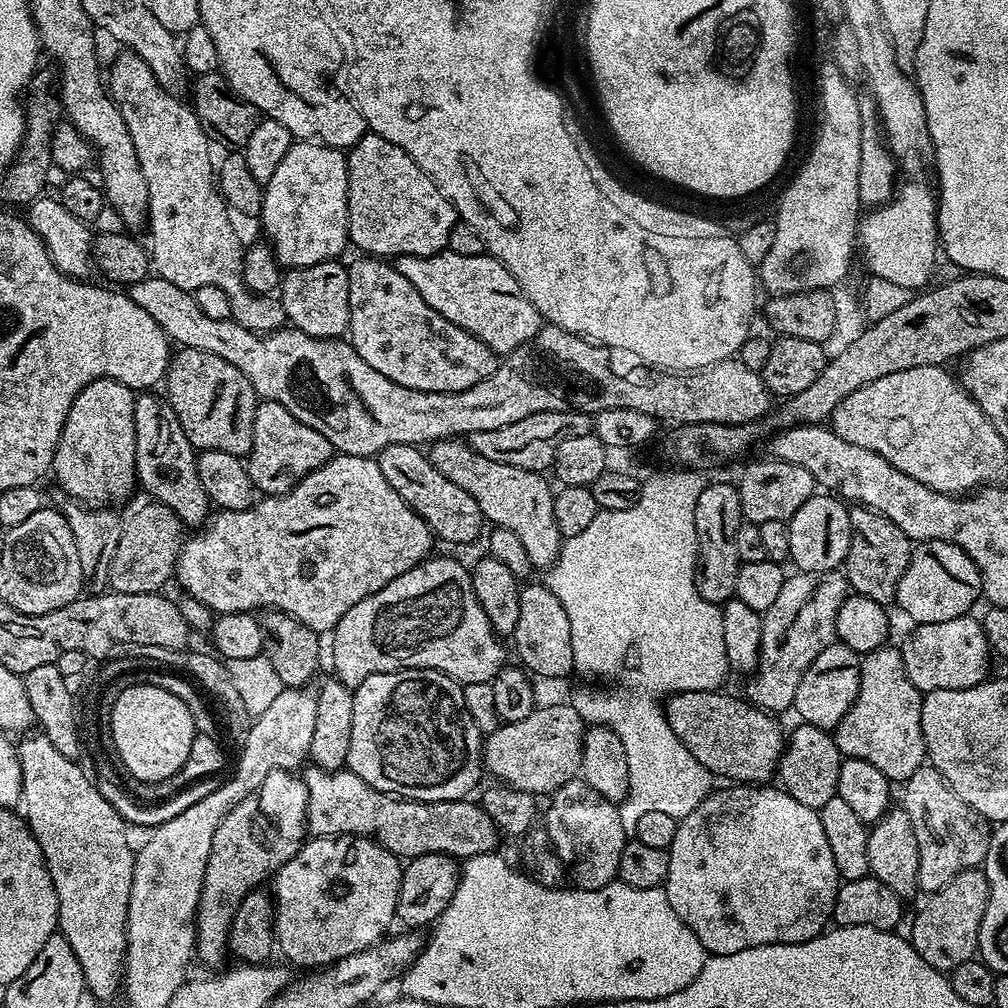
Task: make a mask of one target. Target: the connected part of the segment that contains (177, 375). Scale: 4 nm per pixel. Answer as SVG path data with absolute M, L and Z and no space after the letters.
M180 348L168 361L166 377L166 399L168 405L178 414L178 422L182 422L182 430L186 430L186 438L190 438L192 447L203 451L225 451L239 458L247 457L254 442L254 418L258 397L250 378L238 370L238 366L230 366L226 358L218 358L218 354L206 354L206 350Z

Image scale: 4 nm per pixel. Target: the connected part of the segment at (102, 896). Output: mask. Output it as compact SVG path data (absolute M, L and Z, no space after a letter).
M36 730L31 734L23 737L24 741L16 744L16 756L20 759L20 769L22 770L22 815L27 823L28 828L34 834L34 838L38 842L38 846L44 855L46 866L50 870L50 878L54 890L58 894L58 914L60 922L58 925L59 935L66 938L66 942L70 942L70 950L74 950L74 958L78 958L78 966L82 966L82 978L84 979L84 987L89 997L93 996L96 1000L112 1000L122 992L122 981L124 978L124 954L127 950L127 906L130 901L130 888L132 875L134 874L135 855L134 848L128 845L129 825L119 816L110 803L102 798L102 794L96 789L93 777L88 776L79 767L77 761L66 758L66 754L61 754L56 747L50 742L50 738L46 738L44 733Z

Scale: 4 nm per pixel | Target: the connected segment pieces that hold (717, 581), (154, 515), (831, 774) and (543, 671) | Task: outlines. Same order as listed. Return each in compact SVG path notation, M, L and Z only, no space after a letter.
M705 483L702 494L698 494L698 506L694 506L694 530L696 531L696 569L694 570L694 586L702 598L711 604L723 605L727 600L736 595L736 583L738 582L738 570L741 561L738 558L738 550L734 550L734 534L742 523L740 514L740 493L737 485Z
M147 501L122 525L121 536L113 556L108 574L108 584L111 591L124 594L142 594L161 591L163 585L172 580L176 571L177 559L180 557L184 534L181 534L180 520L166 505L156 501Z
M803 722L797 725L793 732L787 733L784 752L780 756L778 780L784 791L789 792L798 802L802 802L802 806L818 810L837 795L842 757L836 745L835 735L829 729Z
M525 583L521 587L518 626L510 633L510 640L516 643L516 652L521 660L519 663L533 677L545 676L548 680L556 680L573 671L576 659L570 638L570 618L566 618L566 609L558 598L554 598L547 583Z

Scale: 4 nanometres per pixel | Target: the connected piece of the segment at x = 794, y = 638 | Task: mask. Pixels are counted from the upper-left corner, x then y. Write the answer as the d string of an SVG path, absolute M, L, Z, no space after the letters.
M797 571L785 579L778 599L762 613L762 638L760 639L760 663L758 670L747 677L743 695L748 703L763 708L769 714L781 714L793 707L798 694L798 682L802 682L802 672L808 669L810 662L826 650L836 640L836 615L842 602L850 595L847 580L839 571L822 573L804 573Z

